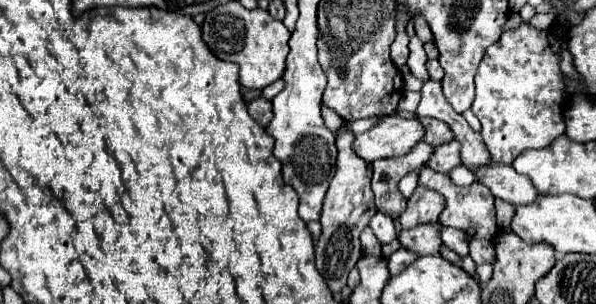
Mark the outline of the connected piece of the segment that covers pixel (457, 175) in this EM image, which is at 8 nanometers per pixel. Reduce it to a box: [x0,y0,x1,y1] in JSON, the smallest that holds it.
[448,165,474,185]

